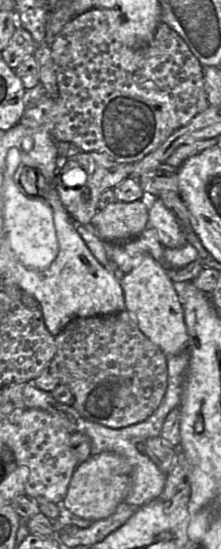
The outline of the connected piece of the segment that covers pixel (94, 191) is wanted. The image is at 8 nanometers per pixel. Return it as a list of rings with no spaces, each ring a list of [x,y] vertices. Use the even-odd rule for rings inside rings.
[[[79,152],[79,154],[61,158],[60,176],[61,180],[57,178],[54,180],[54,186],[57,189],[60,200],[73,221],[77,225],[90,226],[90,223],[98,211],[97,202],[100,195],[110,188],[116,187],[124,179],[130,177],[134,171],[132,163],[119,163],[112,159],[107,154],[98,152]],[[74,168],[82,168],[86,174],[86,180],[81,186],[72,187],[71,183],[76,181],[78,172]],[[63,178],[63,183],[62,183]]]

